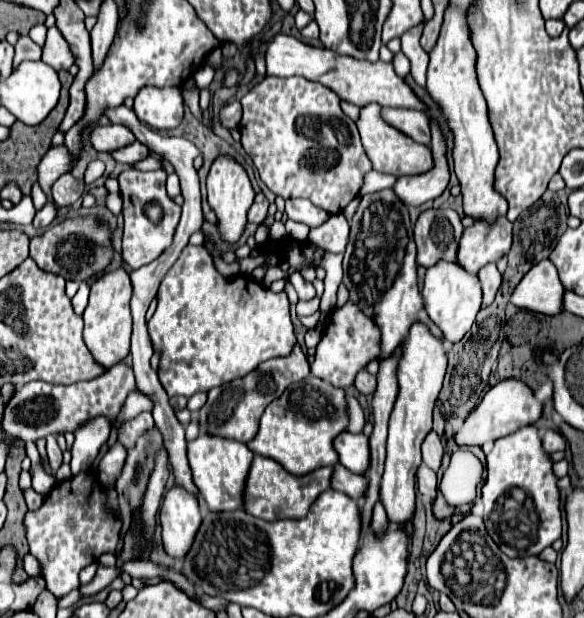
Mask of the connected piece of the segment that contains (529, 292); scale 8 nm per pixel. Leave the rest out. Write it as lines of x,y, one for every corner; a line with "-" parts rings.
550,260
534,264
516,290
512,292
510,302
516,308
526,308
542,314
558,314
562,310
564,288
558,280
556,266

